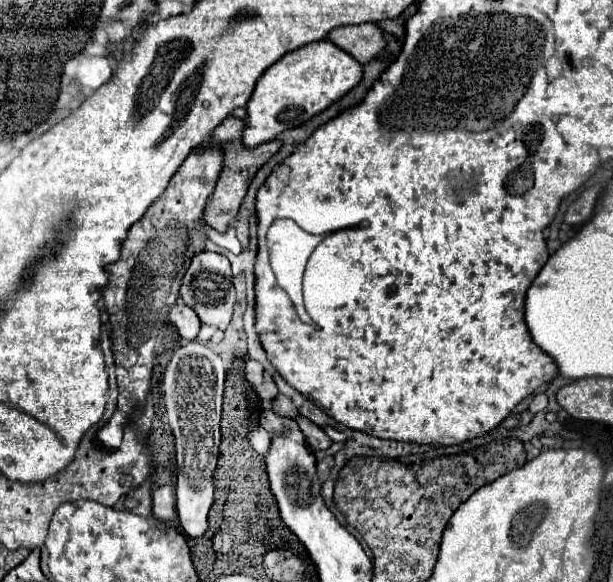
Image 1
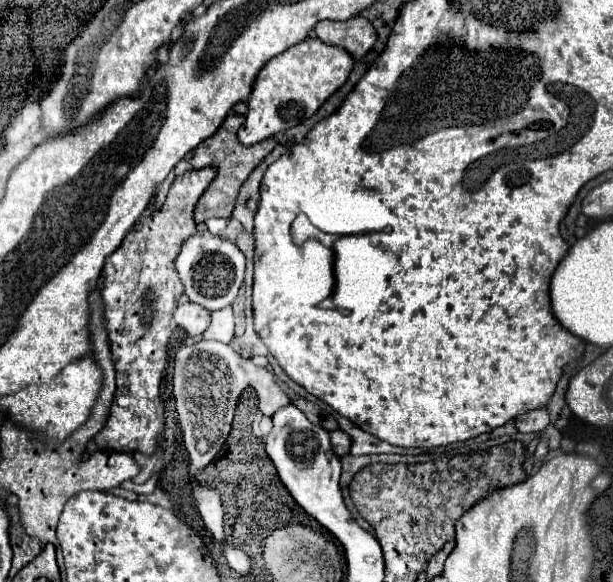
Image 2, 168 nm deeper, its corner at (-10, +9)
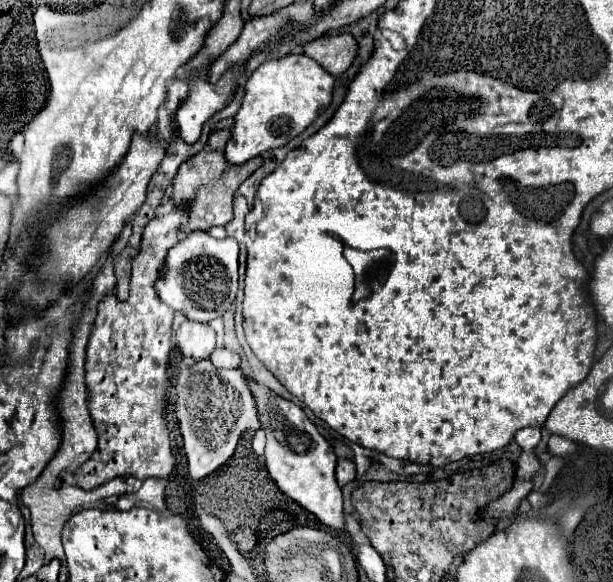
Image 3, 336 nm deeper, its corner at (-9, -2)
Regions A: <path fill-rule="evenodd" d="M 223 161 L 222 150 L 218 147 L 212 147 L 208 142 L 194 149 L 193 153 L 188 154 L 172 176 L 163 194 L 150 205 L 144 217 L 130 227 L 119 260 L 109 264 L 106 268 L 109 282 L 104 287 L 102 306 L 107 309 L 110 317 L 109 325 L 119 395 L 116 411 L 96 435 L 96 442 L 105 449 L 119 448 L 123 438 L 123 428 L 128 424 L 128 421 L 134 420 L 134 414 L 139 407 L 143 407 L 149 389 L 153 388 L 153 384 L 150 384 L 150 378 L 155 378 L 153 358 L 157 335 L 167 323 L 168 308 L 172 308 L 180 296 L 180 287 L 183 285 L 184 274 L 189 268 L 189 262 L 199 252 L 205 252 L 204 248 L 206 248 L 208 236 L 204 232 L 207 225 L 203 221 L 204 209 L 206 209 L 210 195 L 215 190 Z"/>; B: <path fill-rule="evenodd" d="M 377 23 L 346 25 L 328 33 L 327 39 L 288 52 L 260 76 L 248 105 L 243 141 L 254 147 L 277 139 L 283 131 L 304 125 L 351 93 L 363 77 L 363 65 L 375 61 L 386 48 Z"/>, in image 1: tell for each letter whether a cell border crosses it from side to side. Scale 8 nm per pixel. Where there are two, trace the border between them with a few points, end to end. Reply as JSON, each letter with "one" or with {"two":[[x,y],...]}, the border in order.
{"A":"one","B":{"two":[[327,39],[347,51],[362,65]]}}

